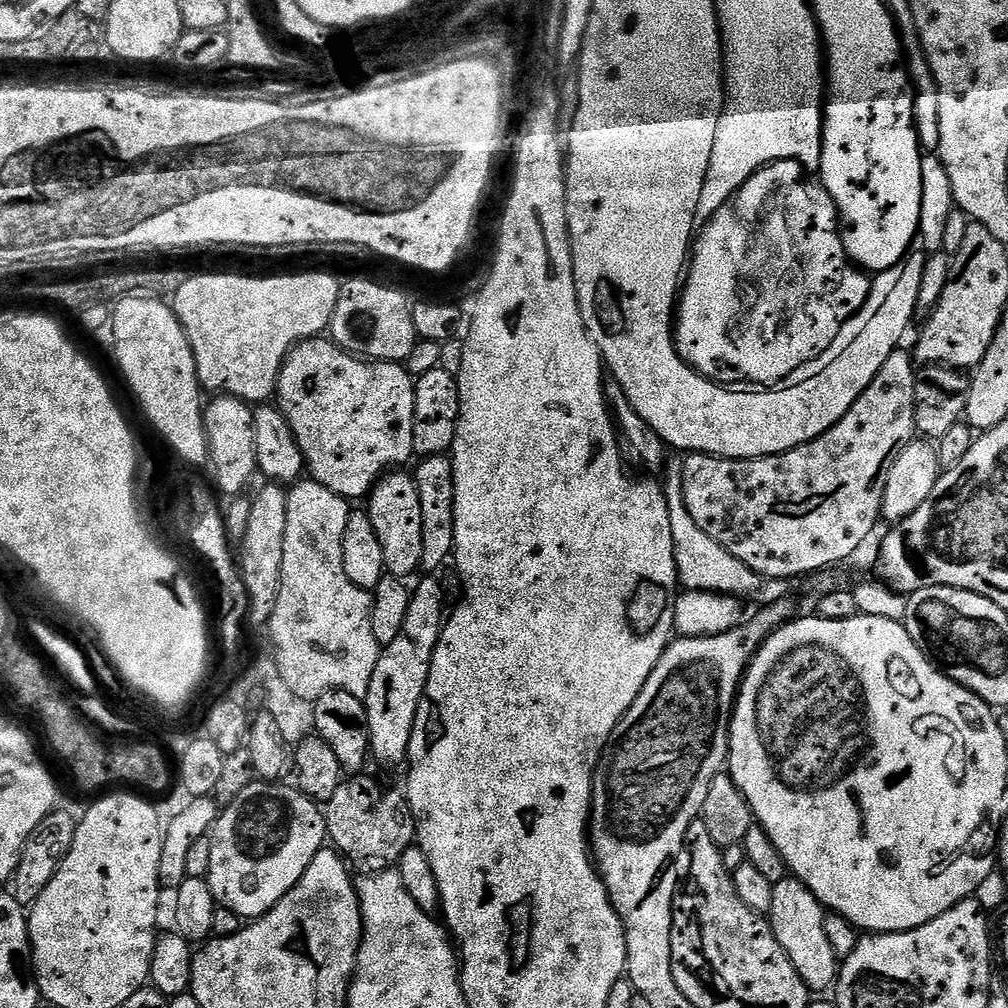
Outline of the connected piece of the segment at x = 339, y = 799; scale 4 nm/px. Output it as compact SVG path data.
M352 774L343 779L325 803L327 837L331 845L353 863L374 861L378 866L392 866L399 863L406 849L413 847L416 820L401 789L384 792L372 777L364 775Z

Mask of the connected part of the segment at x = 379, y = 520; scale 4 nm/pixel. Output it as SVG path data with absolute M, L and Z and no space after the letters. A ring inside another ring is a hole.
M392 470L377 480L376 487L367 497L366 511L382 542L384 567L387 575L408 578L417 567L421 567L424 558L424 539L422 538L422 506L418 502L418 486L411 475L404 470Z

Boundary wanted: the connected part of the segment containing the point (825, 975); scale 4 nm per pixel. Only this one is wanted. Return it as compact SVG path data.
M795 878L777 880L773 883L772 889L774 902L770 902L770 910L767 913L770 917L772 933L776 935L782 950L786 950L794 970L798 970L804 985L813 993L824 992L827 988L829 991L836 983L838 961L834 949L826 939L824 905L803 882Z

